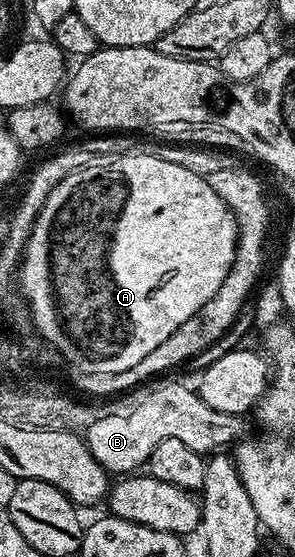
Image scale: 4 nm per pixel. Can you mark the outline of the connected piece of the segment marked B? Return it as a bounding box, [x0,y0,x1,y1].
[84,379,250,475]

